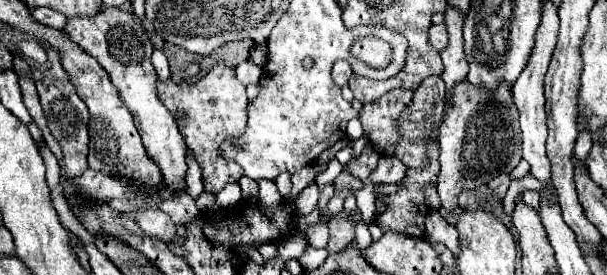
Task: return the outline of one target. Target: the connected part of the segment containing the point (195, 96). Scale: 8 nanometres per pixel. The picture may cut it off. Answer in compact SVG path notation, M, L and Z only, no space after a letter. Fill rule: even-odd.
M215 64L211 72L197 80L195 84L175 84L175 82L157 82L159 98L161 102L175 112L183 112L187 116L187 122L181 122L179 130L187 142L187 146L193 150L195 160L203 168L203 182L205 190L217 194L227 182L237 182L243 176L243 170L235 162L225 162L219 156L219 144L227 136L241 136L247 124L247 94L245 86L235 78L235 70L227 68L225 64Z

